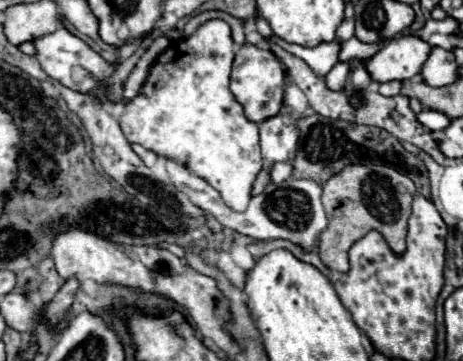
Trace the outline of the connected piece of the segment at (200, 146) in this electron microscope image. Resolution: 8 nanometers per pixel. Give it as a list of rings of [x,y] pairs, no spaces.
[[[220,19],[206,21],[190,37],[172,43],[166,51],[158,55],[136,99],[124,107],[124,113],[120,117],[120,127],[130,143],[138,143],[154,151],[156,155],[186,165],[194,175],[202,177],[218,193],[222,193],[222,199],[228,207],[232,207],[234,211],[244,211],[250,201],[254,179],[262,169],[262,155],[258,143],[258,127],[256,123],[244,117],[242,105],[234,99],[228,87],[232,61],[234,61],[234,41],[230,25]]]

